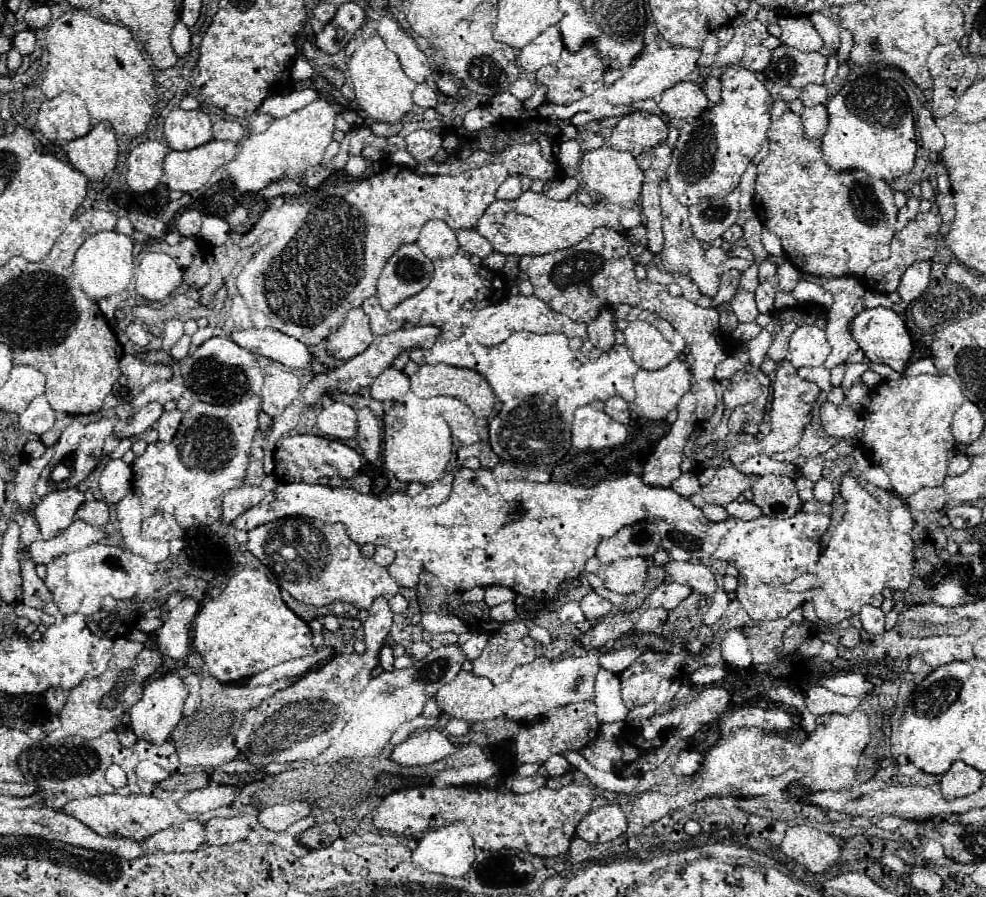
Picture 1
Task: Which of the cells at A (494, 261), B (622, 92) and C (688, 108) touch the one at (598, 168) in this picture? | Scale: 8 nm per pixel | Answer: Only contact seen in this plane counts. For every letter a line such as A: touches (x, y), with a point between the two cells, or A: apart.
A: apart
B: apart
C: apart

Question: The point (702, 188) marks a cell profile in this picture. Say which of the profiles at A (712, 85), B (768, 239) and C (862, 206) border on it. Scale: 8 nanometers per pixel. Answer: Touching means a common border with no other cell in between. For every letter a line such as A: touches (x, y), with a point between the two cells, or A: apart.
A: touches (719, 92)
B: apart
C: touches (767, 130)

